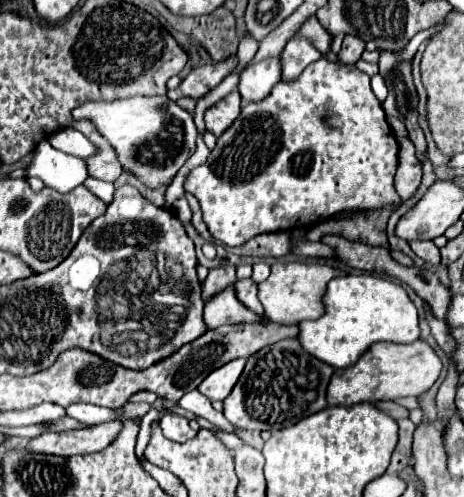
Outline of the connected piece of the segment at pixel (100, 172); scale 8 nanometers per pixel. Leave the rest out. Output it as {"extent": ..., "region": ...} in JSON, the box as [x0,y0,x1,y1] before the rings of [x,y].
{"extent":[74,122,122,182],"region":[[[76,122],[74,128],[80,130],[96,146],[96,154],[86,158],[88,160],[88,176],[106,180],[106,182],[118,180],[118,176],[122,174],[122,168],[120,168],[120,162],[116,160],[116,152],[112,150],[112,146],[96,132],[94,126],[90,126],[86,122]]]}

